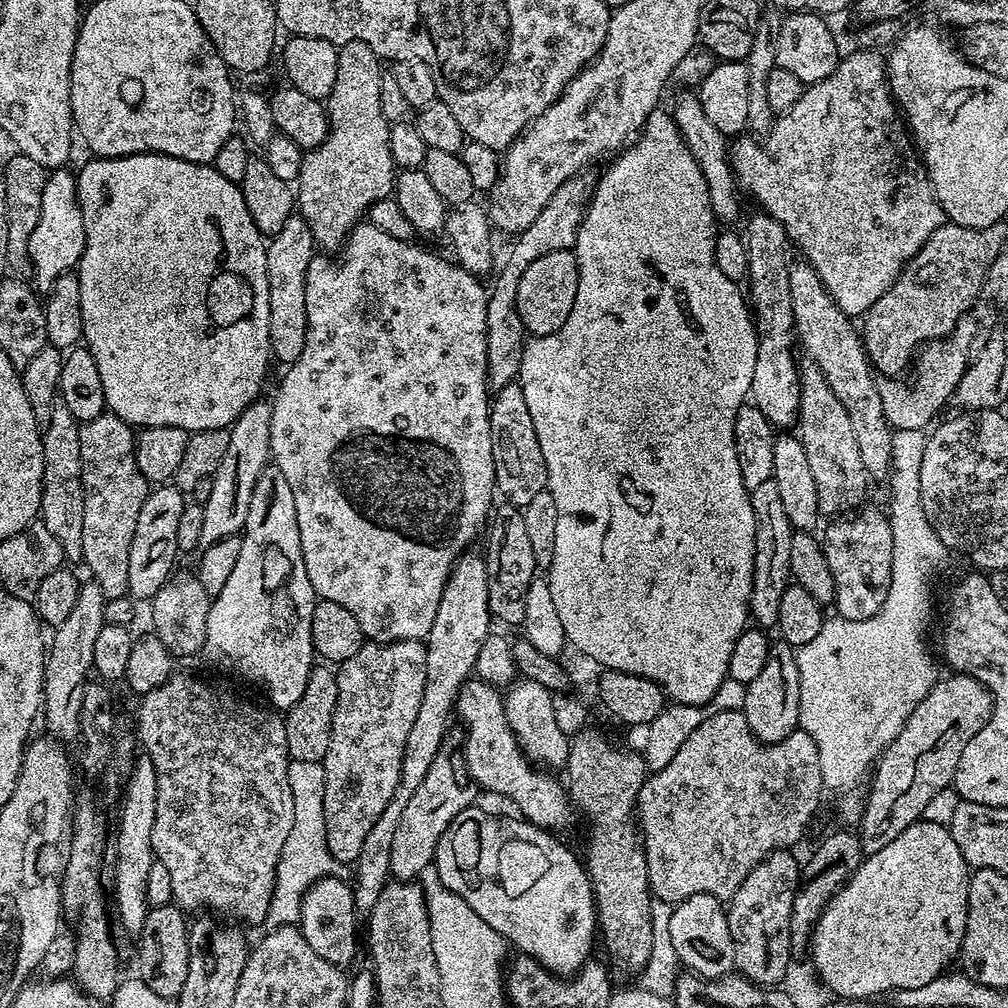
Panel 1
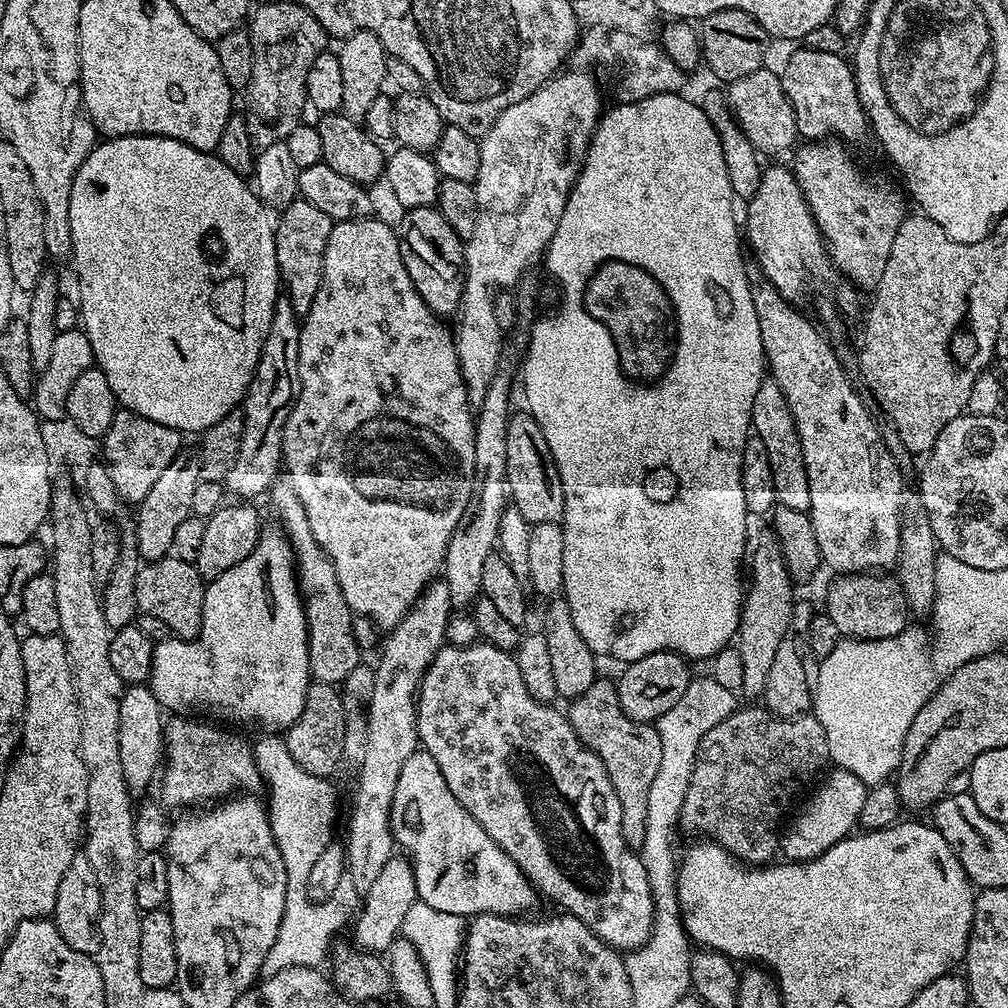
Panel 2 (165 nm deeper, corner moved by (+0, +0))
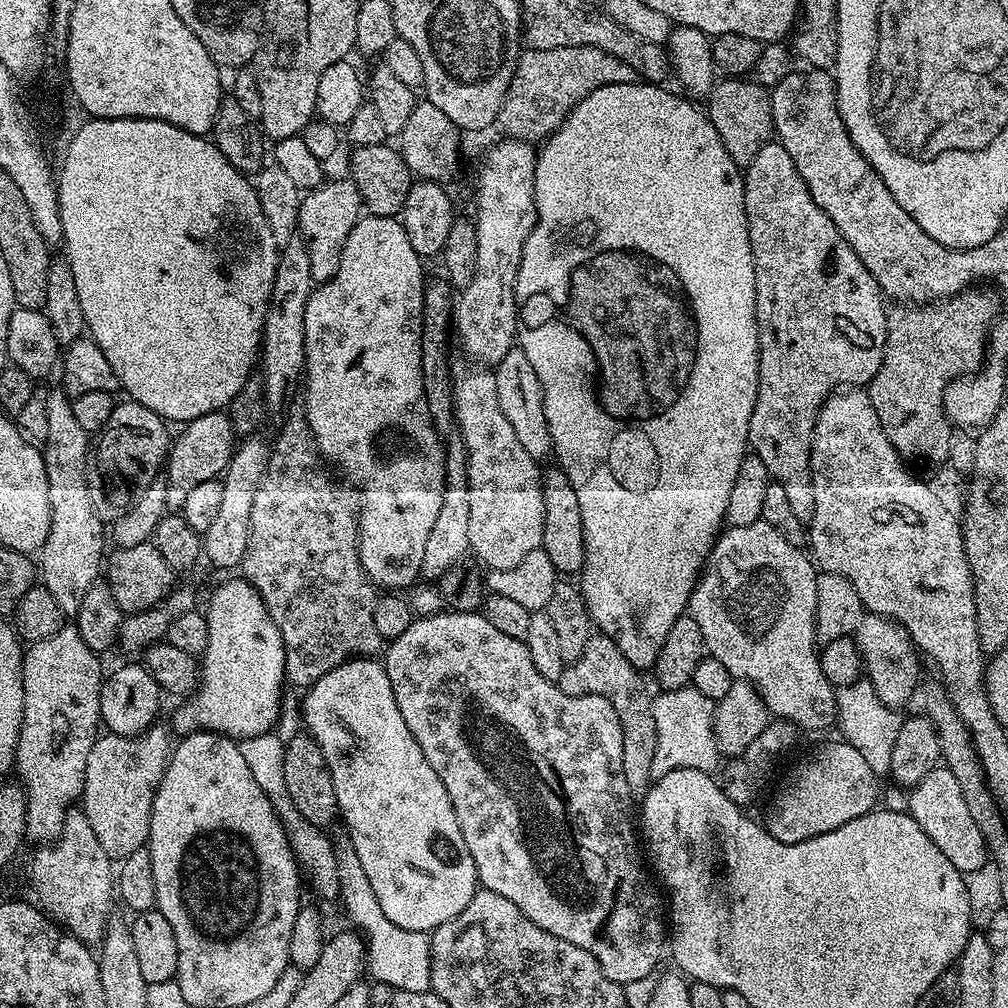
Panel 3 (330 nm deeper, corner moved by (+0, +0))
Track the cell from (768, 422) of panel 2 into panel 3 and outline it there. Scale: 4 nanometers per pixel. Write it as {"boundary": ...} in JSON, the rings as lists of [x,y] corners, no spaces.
{"boundary":[[[779,142],[764,144],[744,172],[744,205],[754,262],[760,339],[760,381],[754,414],[750,414],[748,442],[754,455],[766,462],[769,477],[786,490],[794,515],[808,526],[814,518],[812,439],[820,408],[837,389],[867,386],[878,374],[878,366],[884,361],[890,312],[884,309],[886,297],[874,274],[862,266],[862,258],[854,254],[850,242],[838,234],[834,222],[810,198],[802,174],[798,174],[790,154]]]}

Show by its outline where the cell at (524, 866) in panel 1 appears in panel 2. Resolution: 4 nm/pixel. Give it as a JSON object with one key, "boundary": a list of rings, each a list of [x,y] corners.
{"boundary":[[[418,750],[410,758],[406,758],[406,766],[402,766],[402,774],[398,774],[398,786],[394,790],[394,802],[392,803],[392,838],[399,847],[401,844],[405,848],[401,848],[405,853],[410,854],[419,903],[434,906],[434,910],[442,910],[445,914],[458,914],[465,918],[481,916],[483,912],[516,918],[521,914],[531,913],[528,911],[535,906],[536,900],[538,901],[538,893],[526,878],[524,871],[517,866],[514,858],[507,856],[496,845],[494,838],[490,838],[490,834],[486,834],[486,830],[482,830],[482,826],[478,826],[478,822],[458,803],[454,794],[450,794],[450,790],[446,786],[446,778],[442,778],[442,770],[438,770],[438,762],[434,762],[434,758],[430,758],[430,754],[423,750]]]}

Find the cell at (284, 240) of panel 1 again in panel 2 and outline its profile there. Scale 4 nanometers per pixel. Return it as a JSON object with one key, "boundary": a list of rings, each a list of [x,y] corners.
{"boundary":[[[301,198],[295,200],[290,207],[283,209],[279,216],[278,223],[275,225],[276,257],[282,288],[286,293],[286,299],[292,303],[292,309],[295,310],[296,315],[303,318],[314,302],[314,294],[318,294],[326,242],[330,238],[334,221]]]}

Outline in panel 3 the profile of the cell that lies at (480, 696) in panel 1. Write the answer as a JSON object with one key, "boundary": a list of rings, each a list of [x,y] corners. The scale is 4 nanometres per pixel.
{"boundary":[[[443,610],[433,616],[421,616],[413,619],[409,628],[391,640],[387,648],[383,653],[382,663],[386,674],[390,678],[390,686],[394,690],[394,702],[398,702],[398,710],[402,710],[402,719],[406,721],[406,726],[410,726],[410,734],[414,734],[418,746],[422,746],[422,754],[426,754],[426,762],[430,762],[434,774],[438,774],[438,778],[442,778],[442,786],[446,786],[446,794],[454,806],[454,814],[458,818],[462,838],[466,838],[466,850],[470,850],[470,858],[474,858],[476,879],[479,887],[490,890],[494,894],[502,894],[502,898],[514,902],[514,906],[518,906],[518,910],[522,910],[522,914],[526,914],[526,918],[530,918],[530,922],[534,922],[534,926],[542,926],[542,930],[554,934],[554,938],[566,938],[566,942],[574,942],[574,946],[582,946],[582,950],[594,954],[594,958],[598,962],[598,966],[602,966],[602,974],[606,974],[606,978],[626,985],[635,982],[637,978],[652,976],[655,973],[656,963],[660,960],[660,955],[663,952],[665,955],[666,952],[666,912],[662,907],[661,893],[658,891],[657,885],[646,867],[645,857],[644,860],[640,857],[641,845],[638,843],[638,828],[637,825],[636,828],[632,825],[632,816],[634,820],[634,808],[632,812],[634,797],[630,794],[630,786],[626,786],[626,774],[622,770],[622,726],[618,722],[618,714],[614,710],[614,706],[610,702],[606,702],[606,698],[601,696],[571,696],[560,689],[559,683],[542,678],[542,674],[538,674],[538,666],[534,666],[534,662],[530,660],[530,650],[525,646],[524,641],[518,638],[510,638],[507,634],[501,634],[494,626],[490,626],[488,619],[479,611],[454,612]]]}

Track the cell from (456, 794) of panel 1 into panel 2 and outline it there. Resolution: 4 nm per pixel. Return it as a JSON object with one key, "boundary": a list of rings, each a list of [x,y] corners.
{"boundary":[[[393,854],[390,862],[386,862],[386,867],[378,873],[374,886],[370,886],[370,890],[363,893],[359,911],[354,917],[356,940],[360,943],[357,945],[366,952],[387,953],[393,941],[401,935],[403,918],[410,911],[410,906],[417,902],[416,879],[411,859],[404,854]]]}

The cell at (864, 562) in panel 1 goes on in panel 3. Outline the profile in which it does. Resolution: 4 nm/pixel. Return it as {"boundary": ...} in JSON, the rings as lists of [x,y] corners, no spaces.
{"boundary":[[[864,614],[859,620],[860,625],[854,631],[854,639],[864,659],[866,680],[872,684],[874,693],[886,707],[903,709],[903,704],[912,695],[917,695],[916,687],[920,684],[920,664],[922,665],[910,634],[898,622],[885,616]]]}

